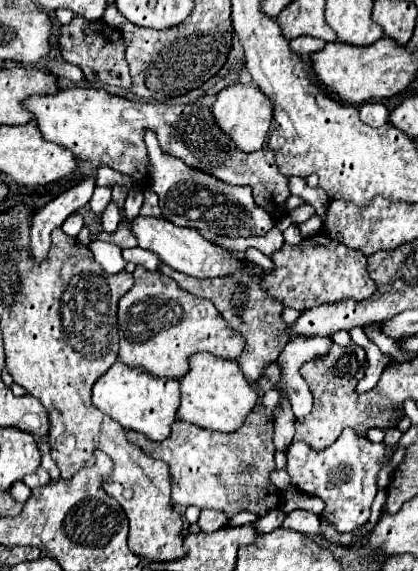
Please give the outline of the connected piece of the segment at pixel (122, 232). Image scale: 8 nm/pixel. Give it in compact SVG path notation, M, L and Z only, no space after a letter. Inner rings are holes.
M124 219L120 221L116 233L100 233L98 239L108 241L108 243L114 243L114 245L118 245L120 249L136 247L136 239L134 239L134 235L130 233L130 221L124 221Z

